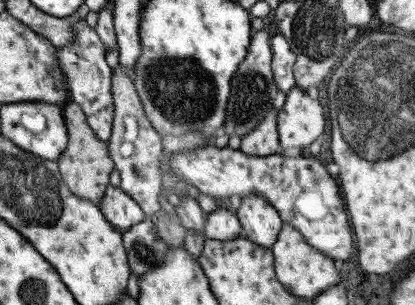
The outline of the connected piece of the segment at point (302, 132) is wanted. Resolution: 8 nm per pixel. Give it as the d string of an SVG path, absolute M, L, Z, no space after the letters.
M291 87L277 113L279 147L298 147L312 151L308 145L316 143L323 133L324 117L318 101L310 99L310 91Z

